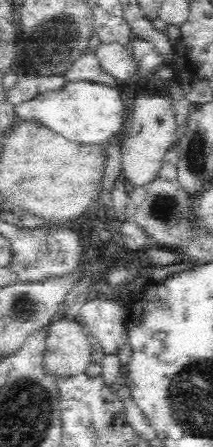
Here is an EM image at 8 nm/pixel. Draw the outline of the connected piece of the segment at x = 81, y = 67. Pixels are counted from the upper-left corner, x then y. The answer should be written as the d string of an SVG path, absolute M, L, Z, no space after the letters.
M86 47L80 57L71 64L64 73L64 80L90 80L95 83L117 87L118 82L112 75L106 73L97 55L97 48Z

